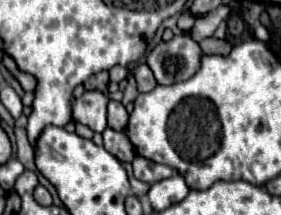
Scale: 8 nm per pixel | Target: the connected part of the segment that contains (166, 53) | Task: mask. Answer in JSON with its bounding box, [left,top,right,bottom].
[147,35,201,85]

